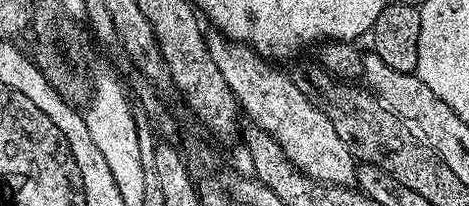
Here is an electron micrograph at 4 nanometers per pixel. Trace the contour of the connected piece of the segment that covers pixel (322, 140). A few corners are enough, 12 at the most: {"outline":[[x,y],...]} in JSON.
{"outline":[[247,44],[207,50],[249,124],[305,176],[349,186],[342,129]]}

